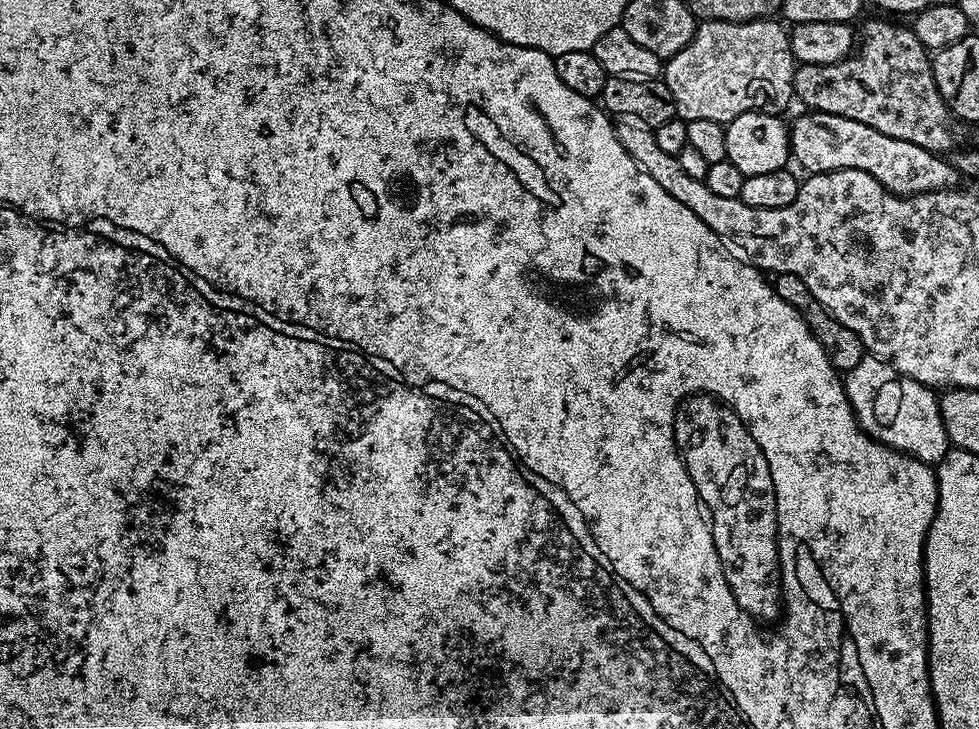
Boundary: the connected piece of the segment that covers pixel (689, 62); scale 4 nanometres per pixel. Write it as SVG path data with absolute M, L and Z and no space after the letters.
M776 18L697 23L694 38L678 54L667 57L662 68L663 82L674 94L676 116L686 121L710 118L710 122L727 126L738 114L783 113L783 108L794 100L792 83L798 67L788 41L789 29L783 26Z

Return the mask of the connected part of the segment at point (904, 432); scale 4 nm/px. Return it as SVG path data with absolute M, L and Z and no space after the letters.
M865 355L854 370L846 373L844 389L861 429L879 444L904 452L929 466L939 465L950 450L937 393L894 370L885 360Z

